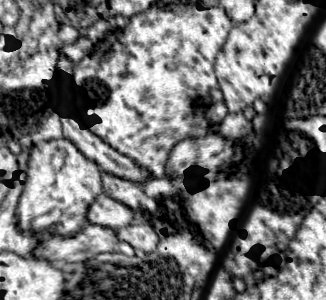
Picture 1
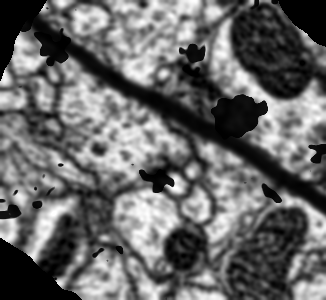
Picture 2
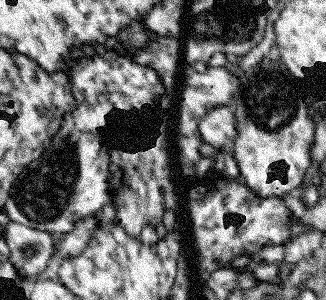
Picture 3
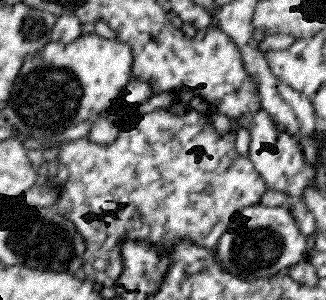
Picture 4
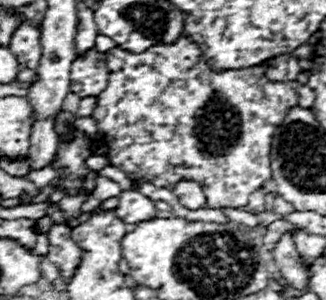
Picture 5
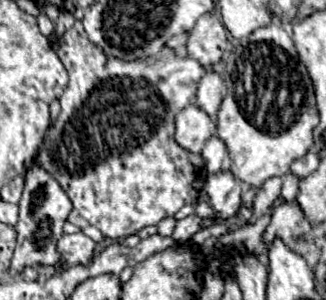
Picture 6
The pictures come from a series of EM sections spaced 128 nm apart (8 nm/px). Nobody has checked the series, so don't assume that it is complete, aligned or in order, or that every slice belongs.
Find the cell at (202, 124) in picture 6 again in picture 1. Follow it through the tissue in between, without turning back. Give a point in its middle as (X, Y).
(106, 211)

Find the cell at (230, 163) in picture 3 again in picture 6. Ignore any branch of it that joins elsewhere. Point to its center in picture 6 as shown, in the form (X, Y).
(226, 194)

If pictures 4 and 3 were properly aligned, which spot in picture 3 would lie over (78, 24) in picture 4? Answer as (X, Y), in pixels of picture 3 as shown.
(317, 174)

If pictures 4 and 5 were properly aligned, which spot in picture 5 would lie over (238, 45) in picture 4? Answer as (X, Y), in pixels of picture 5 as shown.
(37, 178)

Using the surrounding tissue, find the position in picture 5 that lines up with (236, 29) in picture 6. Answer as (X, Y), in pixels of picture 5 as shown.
(271, 235)

